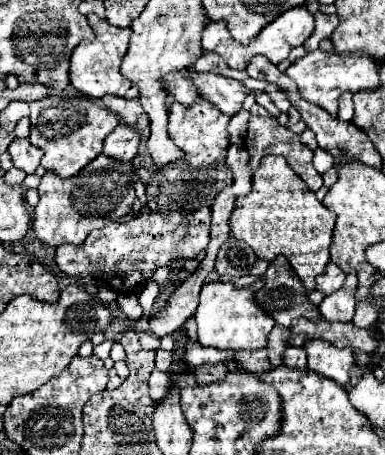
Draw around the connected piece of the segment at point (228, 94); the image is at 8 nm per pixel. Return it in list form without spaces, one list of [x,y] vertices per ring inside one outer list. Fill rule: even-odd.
[[[185,69],[183,75],[197,85],[201,97],[205,97],[211,105],[219,107],[219,111],[225,115],[235,115],[241,109],[243,99],[247,97],[243,83],[235,79],[219,77],[215,73],[197,73],[189,69]]]

